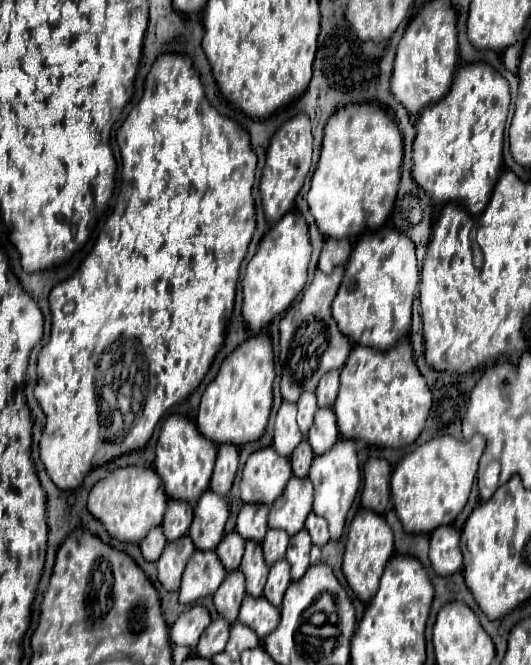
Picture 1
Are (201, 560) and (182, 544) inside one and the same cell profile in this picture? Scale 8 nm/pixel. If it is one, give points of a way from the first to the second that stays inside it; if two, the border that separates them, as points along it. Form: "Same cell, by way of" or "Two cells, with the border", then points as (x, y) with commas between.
Two cells, with the border (179, 592), (182, 577), (183, 574), (185, 574), (186, 565), (192, 558), (192, 555), (195, 553), (195, 550)

